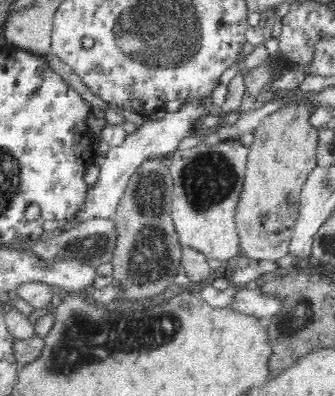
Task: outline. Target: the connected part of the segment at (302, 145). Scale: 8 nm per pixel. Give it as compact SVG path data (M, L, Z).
M307 100L289 102L266 117L253 130L254 141L249 147L245 182L239 198L237 228L241 240L241 254L250 261L278 261L290 252L294 228L298 217L300 190L307 175L316 167L319 131L309 120L316 107Z

